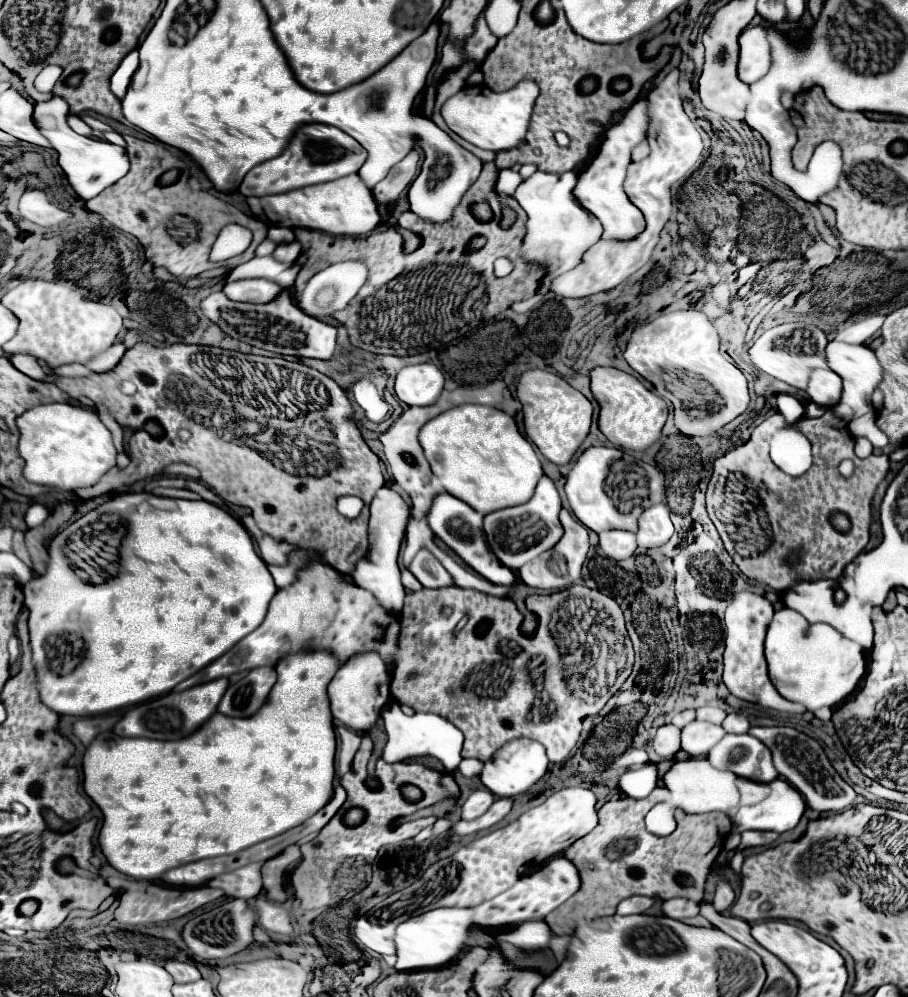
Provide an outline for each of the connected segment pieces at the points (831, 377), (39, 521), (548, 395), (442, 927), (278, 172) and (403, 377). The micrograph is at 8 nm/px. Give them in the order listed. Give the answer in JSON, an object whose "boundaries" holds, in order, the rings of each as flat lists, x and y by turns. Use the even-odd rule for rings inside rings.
{"boundaries":[[[815,369,805,391,811,401,829,409,841,399,841,379,831,369]],[[35,503,35,505,31,505,31,507,27,509,25,523,27,523,27,527,29,527,29,529,33,529,33,527,43,525,43,523,47,521,47,517,49,517,49,509,39,509,39,507,37,507,37,503]],[[531,369,521,375,515,397,523,405,523,425,527,437,551,463,567,465,589,433,593,417,591,401,573,389,563,377,541,369]],[[433,909,419,917,403,921,395,931,397,945,397,971,417,971,417,969,435,969,443,967,455,959,467,939,467,927,461,921,461,909]],[[309,123,297,129,289,147,275,159,269,159,257,167,253,167,243,183,239,185,239,193,245,197,265,197,279,195,293,189,333,181,351,173,357,173,367,159,367,151,353,137,343,133,337,127,323,123]],[[433,363,407,365,397,373,395,395,407,405,433,405,445,385,445,375]]]}

